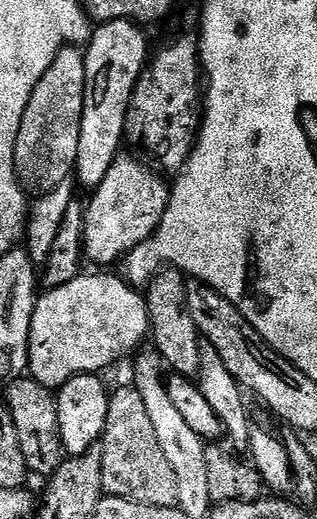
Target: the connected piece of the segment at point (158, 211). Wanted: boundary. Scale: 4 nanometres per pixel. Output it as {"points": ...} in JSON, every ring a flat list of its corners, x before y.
{"points":[[121,155,116,158,116,162,106,173,106,179,102,179,99,189,91,194,92,205,87,206,86,227,84,228,84,256,89,262,92,261,96,267,112,267,115,263,123,262,128,252,134,247,138,247,146,239,150,239,160,225,162,215,168,209,168,194,170,192,169,182,164,182,159,177,151,164,143,165,136,157]]}

